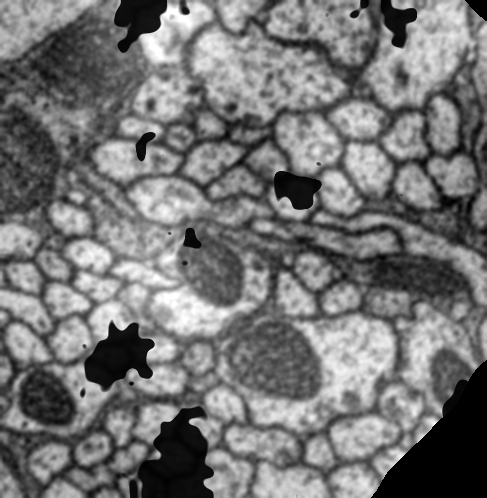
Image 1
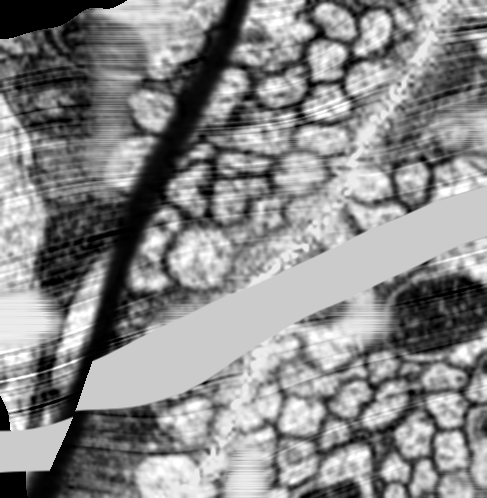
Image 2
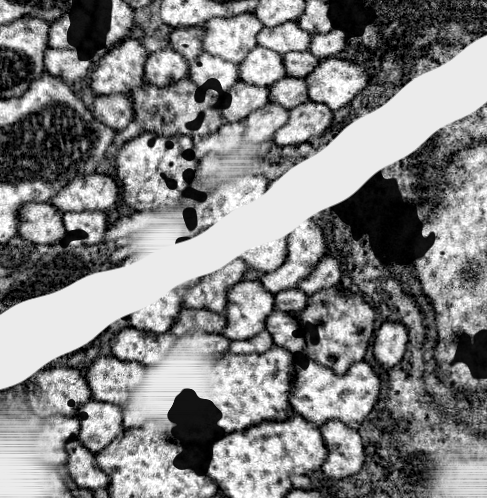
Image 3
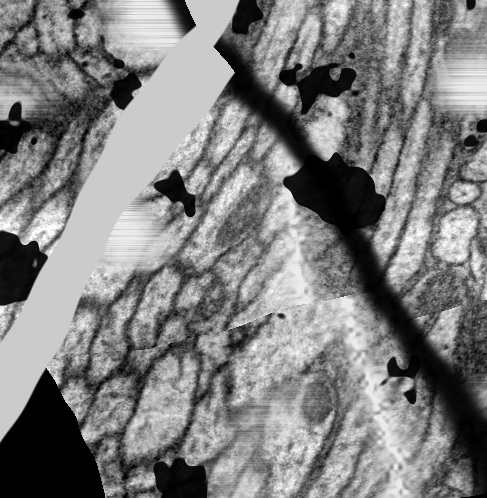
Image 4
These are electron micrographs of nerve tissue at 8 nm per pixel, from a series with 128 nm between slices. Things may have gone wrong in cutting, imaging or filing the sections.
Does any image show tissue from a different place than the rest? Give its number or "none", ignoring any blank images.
4

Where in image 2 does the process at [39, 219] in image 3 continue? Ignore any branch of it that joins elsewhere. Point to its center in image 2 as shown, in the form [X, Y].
[410, 179]

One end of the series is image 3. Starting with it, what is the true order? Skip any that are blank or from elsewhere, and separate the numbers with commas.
3, 2, 1

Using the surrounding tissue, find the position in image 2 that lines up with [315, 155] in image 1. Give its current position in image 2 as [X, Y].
[258, 131]

